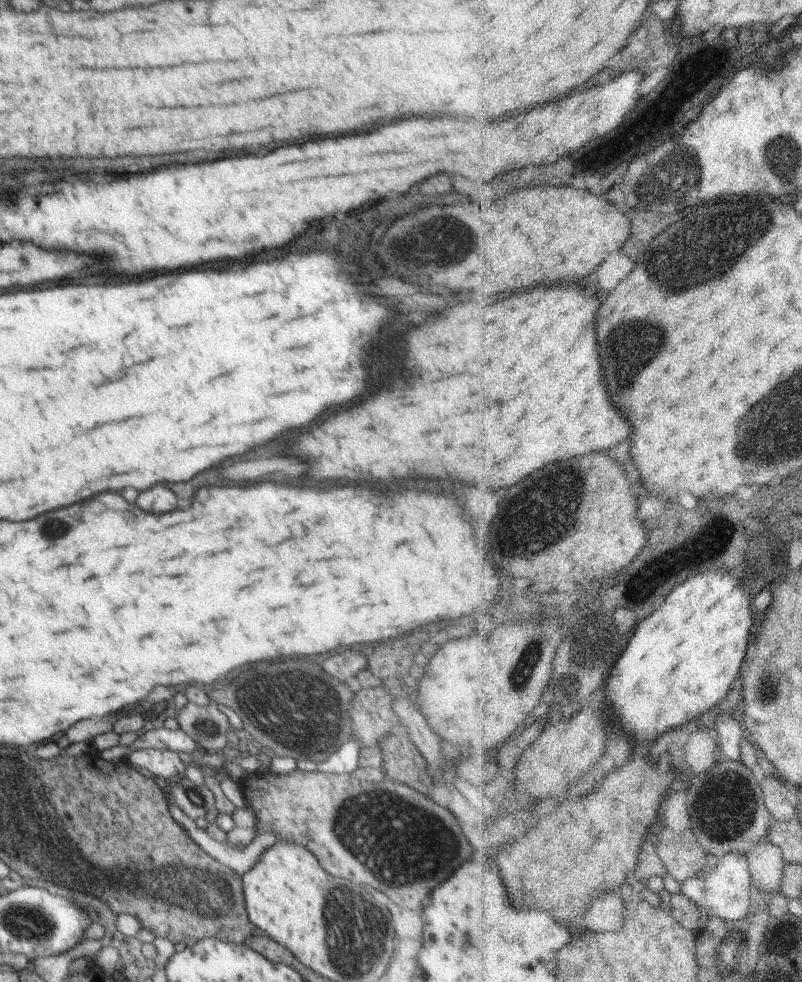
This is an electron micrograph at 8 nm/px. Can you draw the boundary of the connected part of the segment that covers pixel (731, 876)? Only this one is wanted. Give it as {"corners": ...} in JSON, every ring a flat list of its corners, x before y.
{"corners":[[732,852,721,858,716,870,708,871,704,878,695,877,682,884,682,891,708,915,740,921,746,920,752,910,754,880,748,855]]}

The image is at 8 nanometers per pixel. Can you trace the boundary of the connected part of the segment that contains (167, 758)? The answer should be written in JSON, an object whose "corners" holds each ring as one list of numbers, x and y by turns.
{"corners":[[139,749,134,750,125,758,133,767,148,770,150,774,167,780,172,776,184,775,185,764,178,752,172,750]]}

